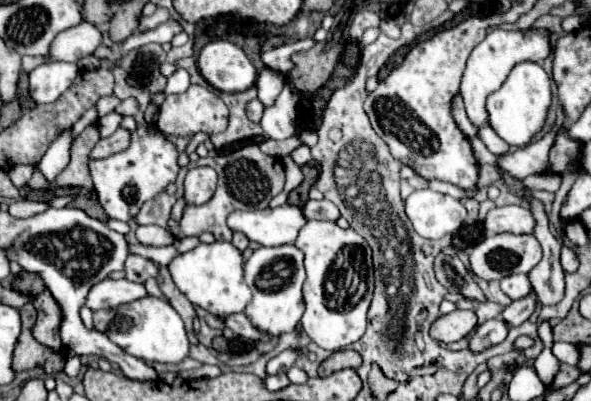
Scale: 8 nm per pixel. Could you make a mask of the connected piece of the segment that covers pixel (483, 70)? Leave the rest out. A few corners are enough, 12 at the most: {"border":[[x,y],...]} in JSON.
{"border":[[493,28],[461,78],[467,116],[489,152],[509,144],[487,128],[485,100],[525,60],[551,54],[549,30]]}

